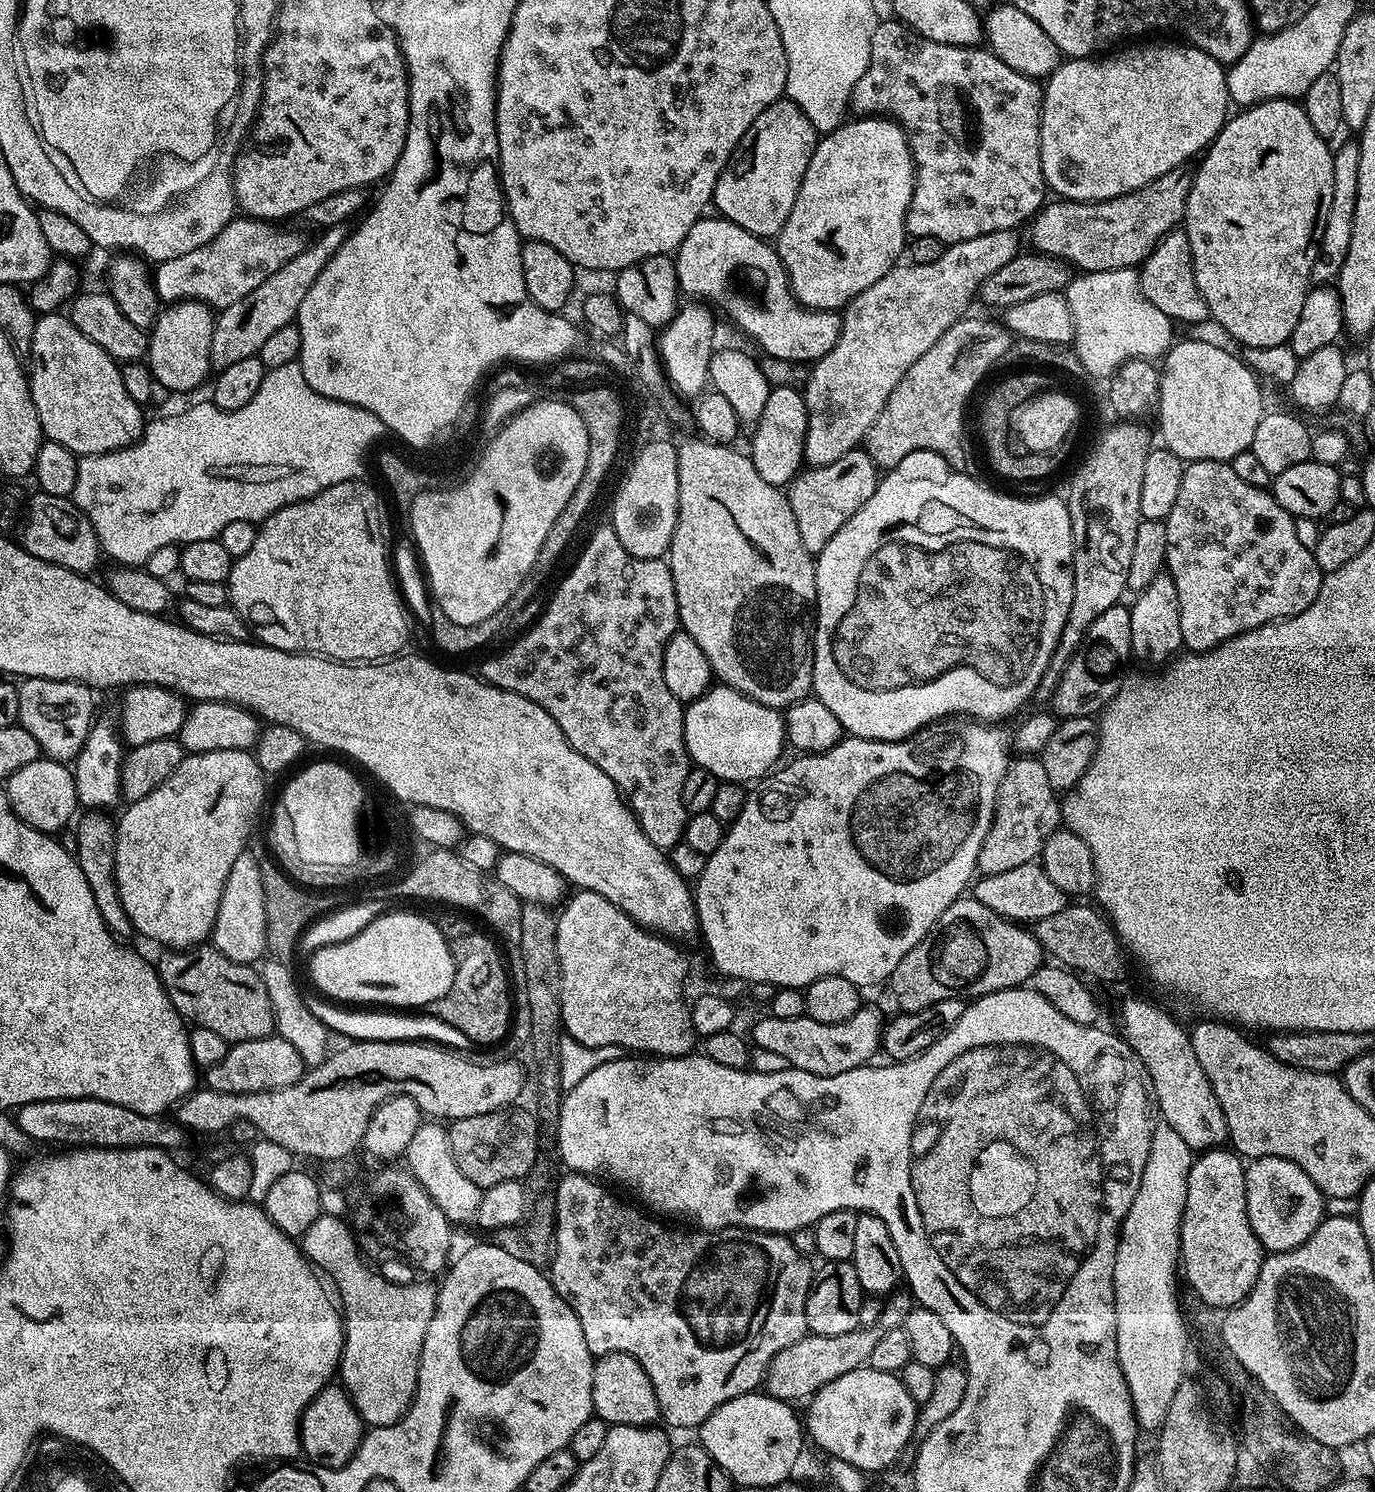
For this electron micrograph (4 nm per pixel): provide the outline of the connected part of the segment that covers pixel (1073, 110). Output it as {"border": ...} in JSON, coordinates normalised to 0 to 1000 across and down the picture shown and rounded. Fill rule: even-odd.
{"border":[[[863,28],[858,29],[829,29],[827,32],[820,32],[818,35],[809,34],[808,36],[800,36],[796,39],[777,39],[770,43],[761,52],[758,59],[759,68],[756,72],[756,105],[760,124],[768,128],[769,132],[784,135],[793,134],[807,134],[816,130],[822,130],[839,119],[845,119],[851,114],[863,111],[866,105],[872,105],[881,94],[889,87],[890,81],[895,77],[895,68],[892,62],[892,50],[891,44],[887,43],[880,36],[871,34]]]}

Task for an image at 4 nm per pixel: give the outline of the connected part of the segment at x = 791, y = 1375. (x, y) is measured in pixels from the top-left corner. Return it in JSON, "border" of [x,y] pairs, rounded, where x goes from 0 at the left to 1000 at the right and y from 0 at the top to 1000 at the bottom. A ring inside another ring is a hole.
{"border":[[[652,865],[645,869],[641,883],[632,890],[623,890],[615,894],[604,894],[603,895],[584,895],[577,902],[572,902],[560,913],[559,920],[556,922],[555,930],[559,936],[574,940],[587,939],[601,926],[607,926],[607,924],[612,924],[612,921],[618,921],[618,918],[624,918],[631,914],[633,908],[636,908],[636,902],[641,899],[641,894],[647,894],[647,891],[653,891],[657,889],[657,885],[663,880],[665,872],[663,866]]]}

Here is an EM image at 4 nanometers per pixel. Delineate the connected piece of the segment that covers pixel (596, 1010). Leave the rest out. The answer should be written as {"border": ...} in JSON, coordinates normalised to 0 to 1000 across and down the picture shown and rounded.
{"border":[[[424,597],[418,599],[404,614],[409,691],[430,702],[449,701],[474,709],[501,707],[508,695],[501,671],[497,671],[500,646],[494,635],[462,619],[438,599]]]}

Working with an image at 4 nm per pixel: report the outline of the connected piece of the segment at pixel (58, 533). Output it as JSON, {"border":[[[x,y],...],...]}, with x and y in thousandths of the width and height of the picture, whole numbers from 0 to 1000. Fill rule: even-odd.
{"border":[[[27,329],[25,332],[26,333],[19,338],[19,348],[16,351],[16,367],[25,371],[25,374],[31,374],[52,383],[67,385],[70,377],[74,375],[74,369],[68,353],[65,353],[65,347],[63,347],[55,335],[49,332],[37,332],[30,329]]]}

